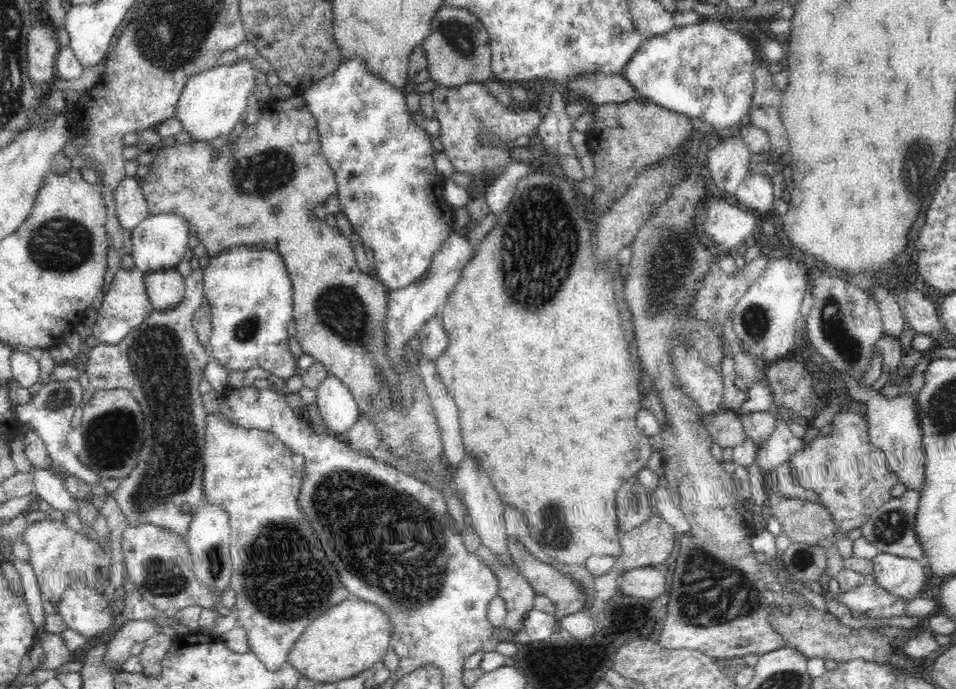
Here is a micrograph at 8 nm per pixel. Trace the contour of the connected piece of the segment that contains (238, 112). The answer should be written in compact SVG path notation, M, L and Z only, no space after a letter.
M247 57L231 65L216 65L210 70L188 77L182 94L175 105L174 114L180 121L181 128L190 134L191 142L206 142L227 136L240 116L246 111L248 96L253 94L254 86L262 80L261 71L252 65Z

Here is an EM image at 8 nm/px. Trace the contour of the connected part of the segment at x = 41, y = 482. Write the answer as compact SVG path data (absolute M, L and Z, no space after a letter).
M33 466L32 478L34 479L35 493L40 496L40 500L45 502L52 513L68 514L75 516L78 512L78 505L63 486L63 479L58 477L57 473L52 470L42 470Z

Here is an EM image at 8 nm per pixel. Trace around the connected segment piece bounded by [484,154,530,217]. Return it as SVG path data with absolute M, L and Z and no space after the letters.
M530 154L521 162L514 162L484 190L489 211L496 217L508 208L514 196L518 180L526 175Z

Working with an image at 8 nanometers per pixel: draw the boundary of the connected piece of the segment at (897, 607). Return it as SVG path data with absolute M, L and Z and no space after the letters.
M865 582L847 592L839 593L840 601L845 604L850 612L862 614L862 618L892 618L892 616L904 616L904 610L908 608L908 601L902 599L882 588L876 582Z

